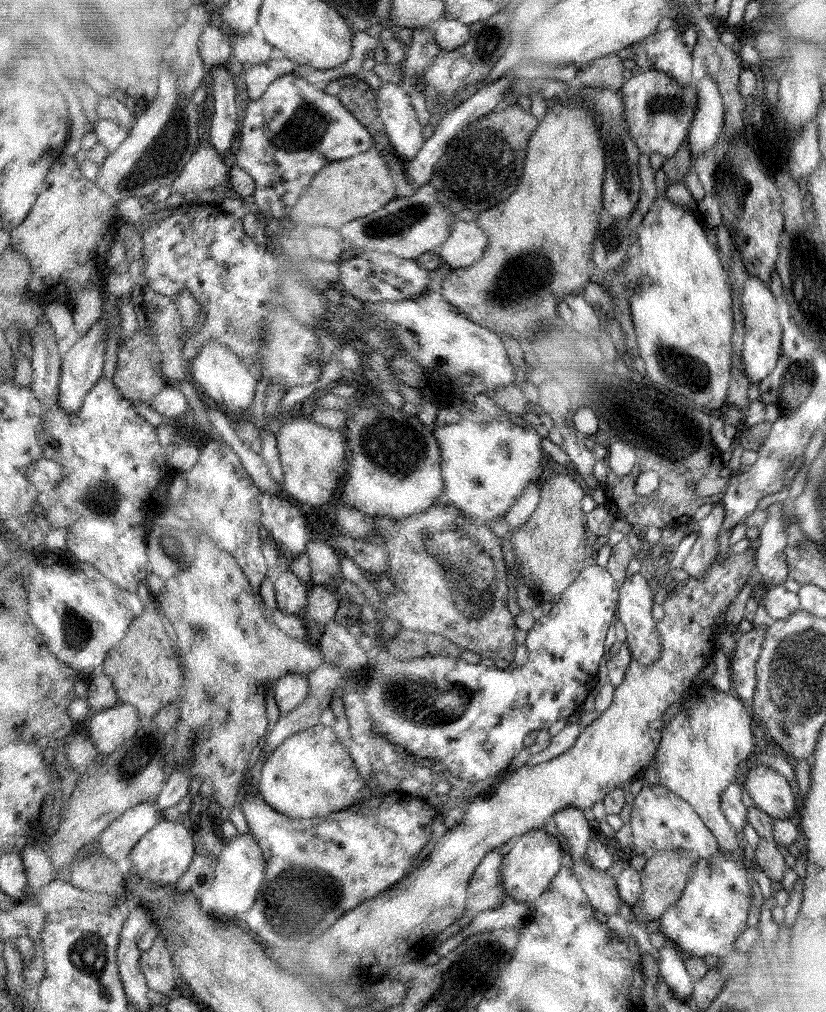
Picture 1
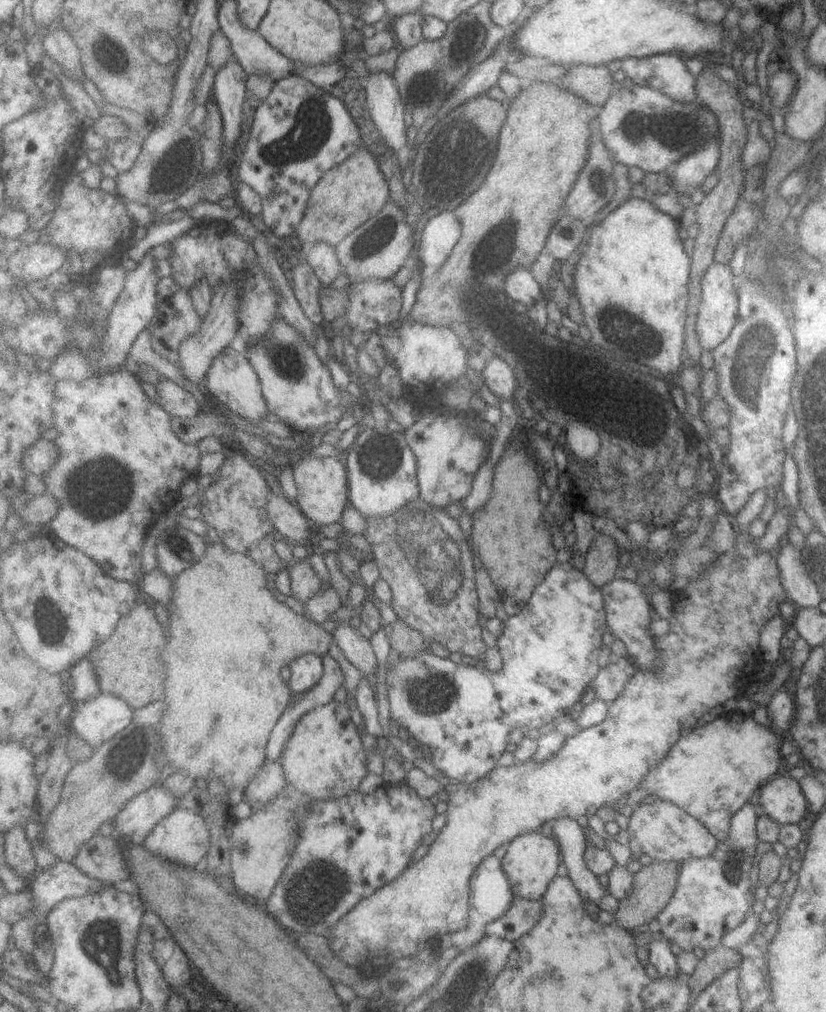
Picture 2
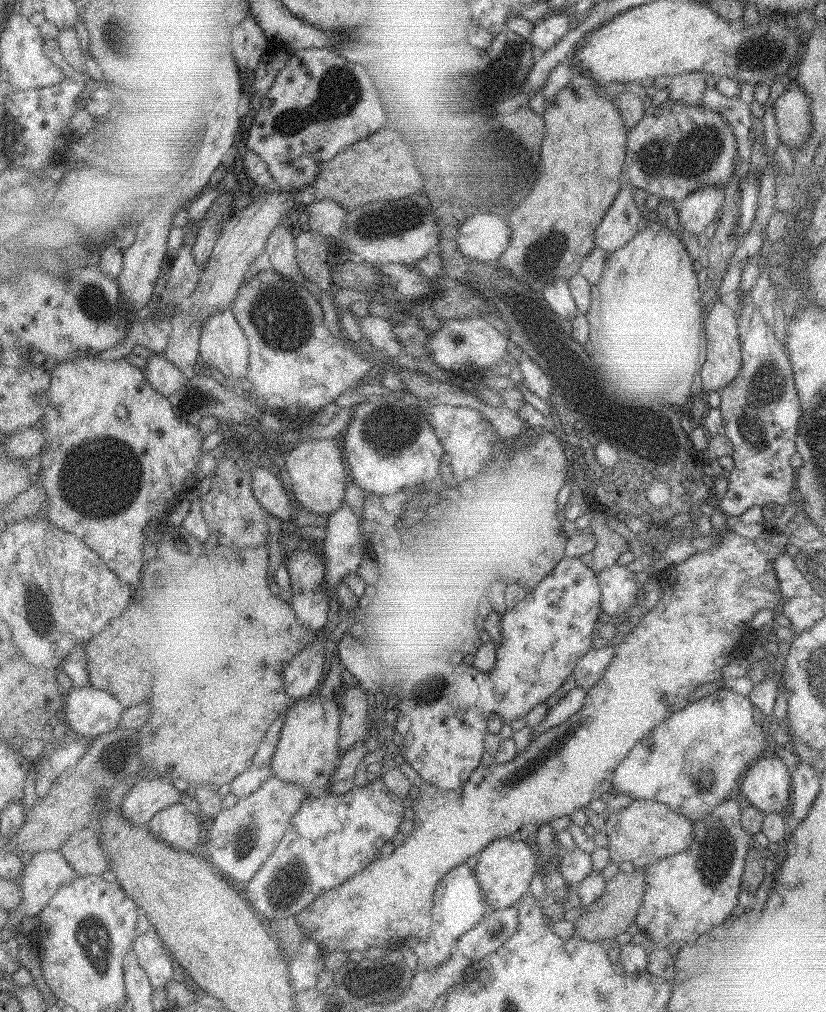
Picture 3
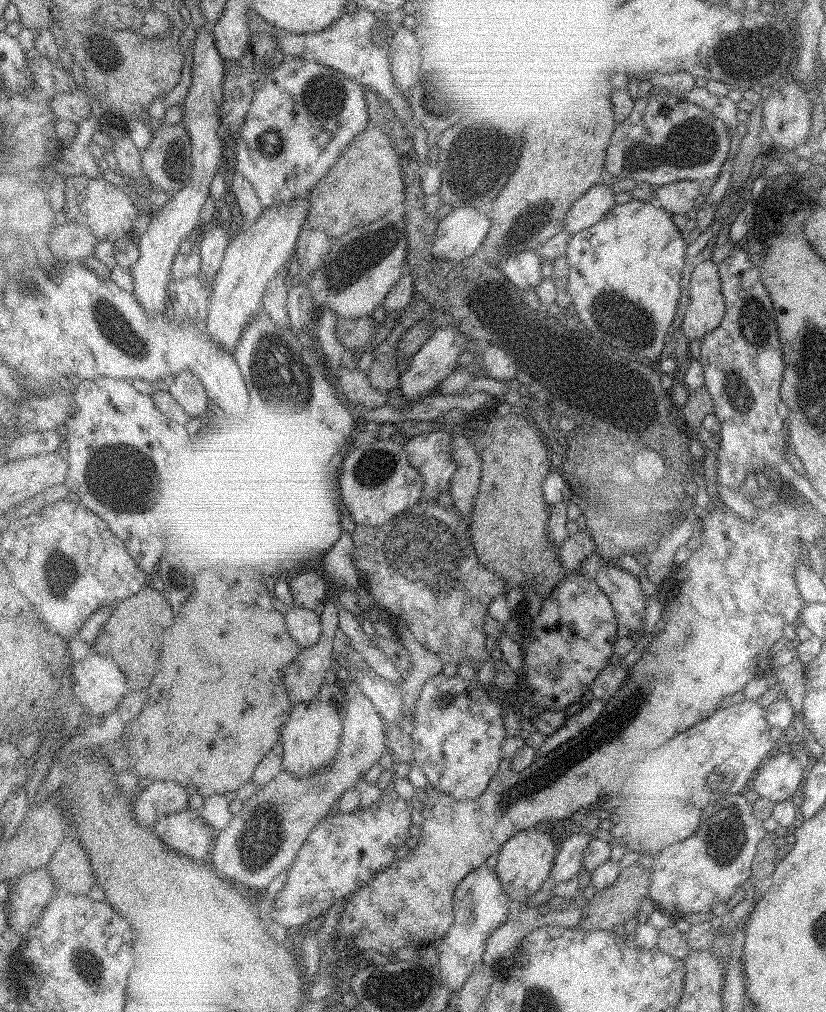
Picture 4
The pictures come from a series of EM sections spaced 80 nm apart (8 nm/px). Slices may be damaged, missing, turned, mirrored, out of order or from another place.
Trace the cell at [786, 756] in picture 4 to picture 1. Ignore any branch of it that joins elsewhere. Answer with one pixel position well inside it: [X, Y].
[770, 792]

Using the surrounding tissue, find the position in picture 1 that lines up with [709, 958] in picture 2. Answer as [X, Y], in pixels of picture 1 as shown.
[719, 959]

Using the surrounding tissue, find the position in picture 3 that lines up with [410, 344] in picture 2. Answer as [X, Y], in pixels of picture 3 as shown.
[443, 329]

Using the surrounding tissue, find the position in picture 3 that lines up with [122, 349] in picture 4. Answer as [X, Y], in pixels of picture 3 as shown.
[103, 326]

